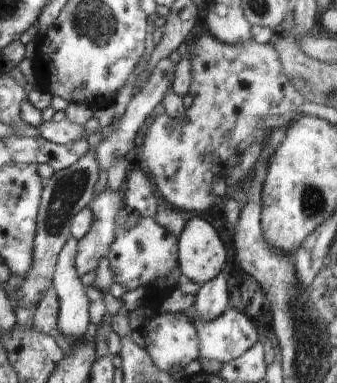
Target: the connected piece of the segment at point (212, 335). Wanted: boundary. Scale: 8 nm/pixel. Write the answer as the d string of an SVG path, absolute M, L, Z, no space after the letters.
M191 306L189 310L183 310L183 314L188 317L196 330L197 338L199 340L199 357L200 363L208 361L217 361L219 363L229 363L231 360L242 356L253 344L258 342L258 333L255 324L245 316L243 312L235 310L235 308L228 307L221 316L205 322L197 316L195 306Z

